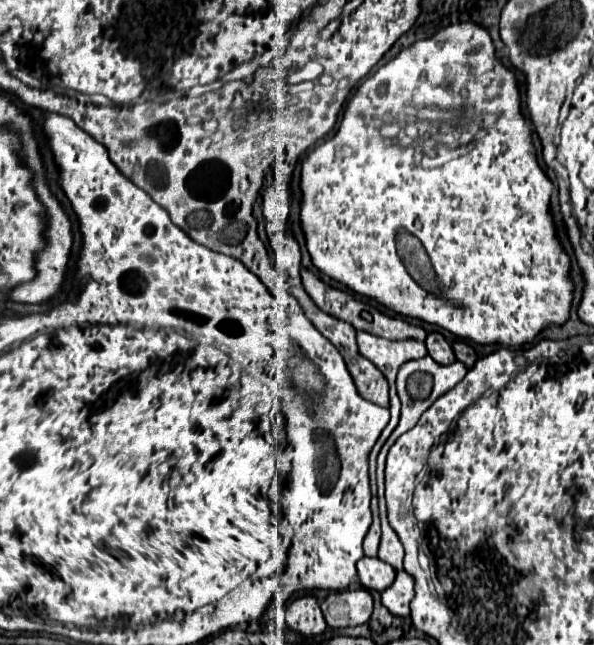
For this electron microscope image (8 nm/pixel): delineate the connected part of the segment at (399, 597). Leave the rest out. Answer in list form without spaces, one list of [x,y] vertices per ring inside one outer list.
[[[403,570],[403,574],[397,572],[395,582],[383,590],[381,602],[385,608],[389,608],[391,614],[397,616],[409,616],[411,614],[411,600],[415,598],[415,578]]]

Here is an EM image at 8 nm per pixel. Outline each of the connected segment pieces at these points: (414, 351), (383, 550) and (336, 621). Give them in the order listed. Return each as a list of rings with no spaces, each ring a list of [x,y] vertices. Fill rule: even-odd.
[[[363,330],[357,332],[357,344],[359,344],[359,352],[365,358],[369,358],[385,374],[385,378],[389,380],[389,386],[391,386],[391,408],[389,408],[391,420],[381,436],[381,440],[383,440],[391,430],[395,430],[395,426],[399,422],[401,402],[399,402],[399,396],[395,390],[395,374],[403,362],[427,356],[427,348],[425,348],[425,342],[417,342],[413,338],[387,340],[387,338],[379,338],[379,336],[363,332]]]
[[[381,514],[381,546],[379,546],[379,558],[387,564],[391,564],[395,570],[403,570],[403,544],[399,542],[397,532],[389,526],[387,516]]]
[[[365,588],[331,592],[321,602],[321,610],[331,628],[357,626],[371,618],[373,596]]]

